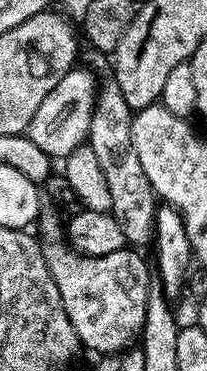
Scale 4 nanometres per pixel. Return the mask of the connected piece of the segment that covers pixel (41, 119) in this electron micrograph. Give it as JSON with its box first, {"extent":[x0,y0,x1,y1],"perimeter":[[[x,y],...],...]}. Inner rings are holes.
{"extent":[25,65,100,160],"perimeter":[[[82,65],[64,73],[64,77],[60,77],[60,82],[56,84],[56,89],[52,89],[52,93],[44,97],[40,109],[36,109],[32,121],[26,126],[25,134],[30,136],[36,149],[44,149],[44,153],[50,156],[51,160],[65,160],[67,155],[71,155],[77,147],[87,142],[94,101],[100,86],[99,80],[94,78],[95,72]]]}

